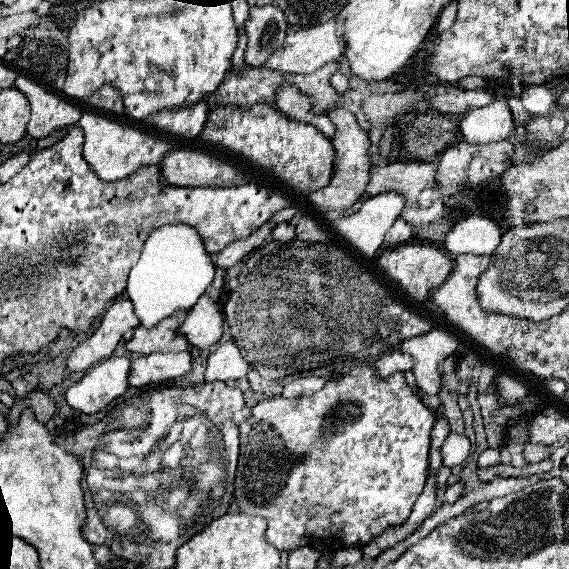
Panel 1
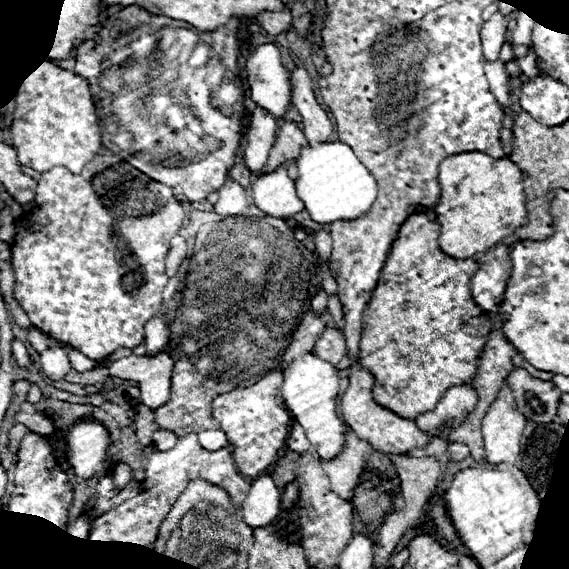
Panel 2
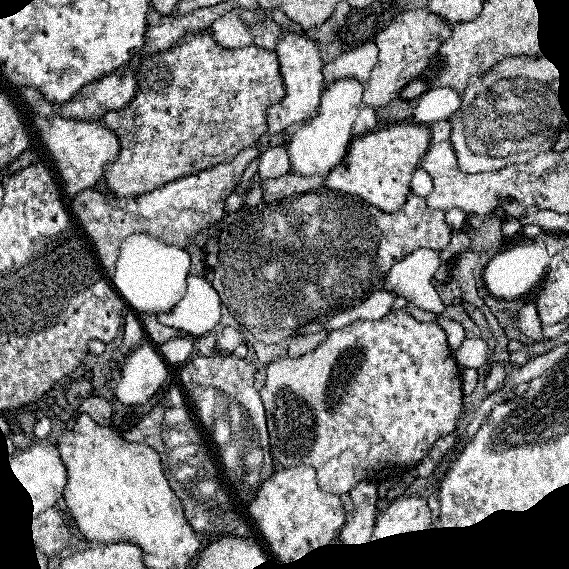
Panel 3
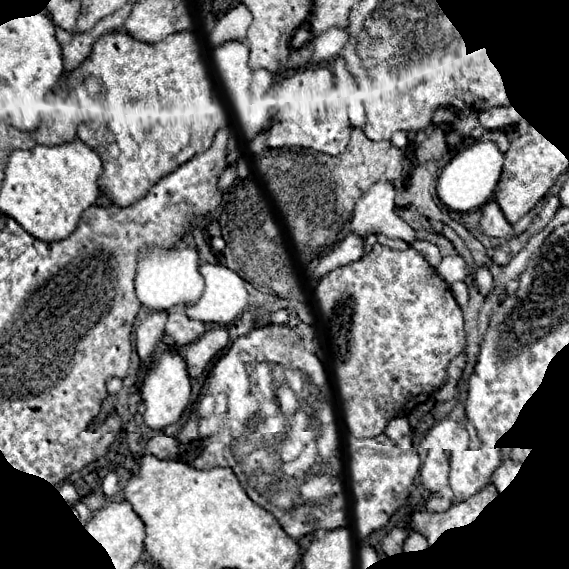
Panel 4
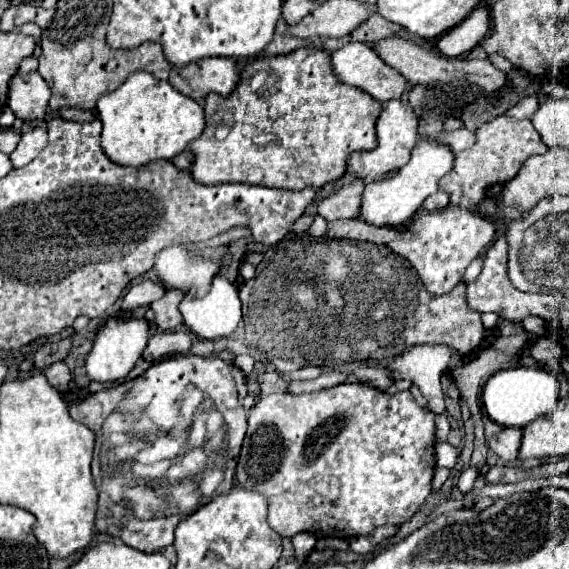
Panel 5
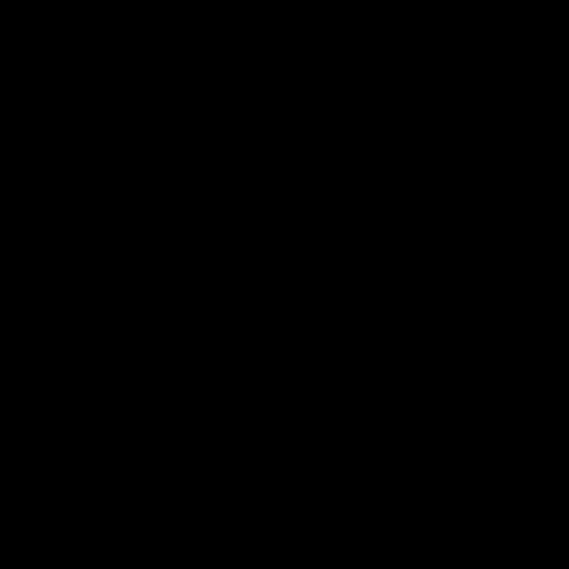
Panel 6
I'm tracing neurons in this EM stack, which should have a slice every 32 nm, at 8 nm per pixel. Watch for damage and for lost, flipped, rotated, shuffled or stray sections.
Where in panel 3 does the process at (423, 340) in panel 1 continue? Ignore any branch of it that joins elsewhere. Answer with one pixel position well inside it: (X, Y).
(410, 279)

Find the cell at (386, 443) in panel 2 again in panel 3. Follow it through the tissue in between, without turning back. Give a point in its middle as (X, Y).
(301, 63)

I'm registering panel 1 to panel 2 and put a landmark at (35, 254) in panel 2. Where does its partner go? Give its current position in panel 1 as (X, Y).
(359, 518)

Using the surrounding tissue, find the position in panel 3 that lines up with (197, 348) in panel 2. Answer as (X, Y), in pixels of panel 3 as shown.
(360, 261)

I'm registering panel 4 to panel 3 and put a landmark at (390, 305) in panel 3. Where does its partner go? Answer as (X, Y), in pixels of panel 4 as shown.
(363, 242)

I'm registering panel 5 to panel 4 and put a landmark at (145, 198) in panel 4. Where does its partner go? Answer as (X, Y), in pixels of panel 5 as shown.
(215, 188)

